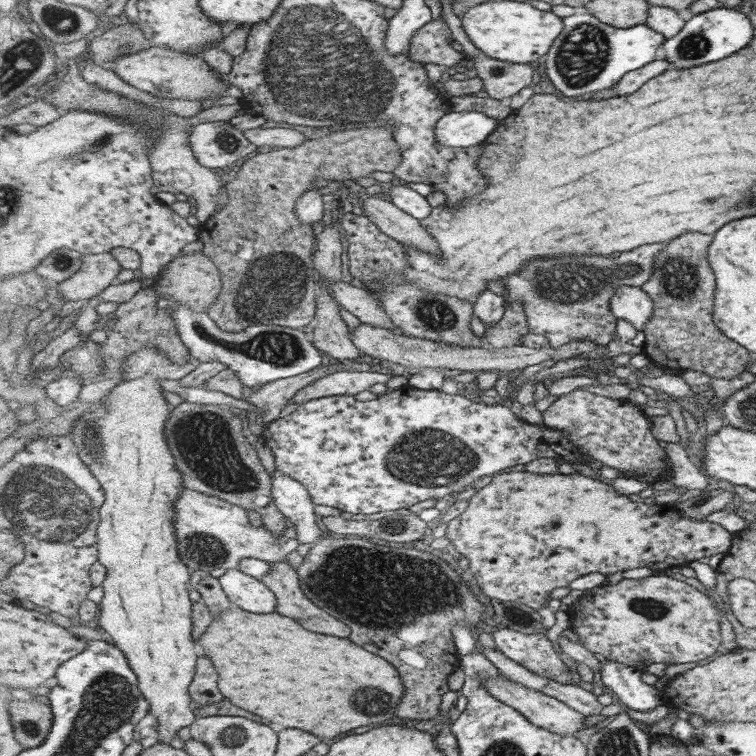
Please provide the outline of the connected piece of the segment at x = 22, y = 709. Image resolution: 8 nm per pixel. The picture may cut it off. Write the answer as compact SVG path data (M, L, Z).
M39 697L30 703L22 703L19 699L9 701L7 710L12 716L16 737L27 749L36 749L47 741L55 716L50 705L40 702Z

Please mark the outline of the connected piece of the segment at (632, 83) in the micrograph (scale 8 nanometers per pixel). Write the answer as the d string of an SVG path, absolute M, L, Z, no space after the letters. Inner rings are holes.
M662 55L658 60L650 63L644 68L639 68L637 71L629 72L623 79L613 88L613 91L618 96L629 96L638 92L651 79L665 73L667 70L674 69L676 65L669 60L665 60Z

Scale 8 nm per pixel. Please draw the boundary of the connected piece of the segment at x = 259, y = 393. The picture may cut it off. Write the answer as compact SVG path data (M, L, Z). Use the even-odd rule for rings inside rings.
M323 364L321 367L298 374L297 376L290 376L289 378L281 378L275 382L264 384L261 388L246 389L241 400L253 403L258 408L263 410L262 418L265 423L273 422L281 418L283 408L299 390L303 390L305 386L335 374L337 368L335 365Z

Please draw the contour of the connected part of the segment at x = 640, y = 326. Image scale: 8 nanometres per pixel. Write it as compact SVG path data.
M625 286L613 294L611 308L617 318L630 322L636 330L645 330L653 318L655 302L643 287Z

